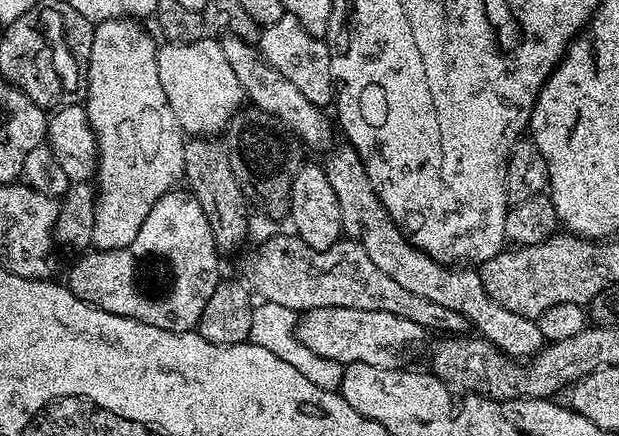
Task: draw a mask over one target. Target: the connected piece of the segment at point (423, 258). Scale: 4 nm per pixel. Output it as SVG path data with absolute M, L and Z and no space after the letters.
M333 145L327 151L326 157L328 159L323 159L322 165L334 188L334 196L338 196L338 212L342 212L344 234L351 241L362 244L370 260L374 260L374 264L378 264L378 268L382 268L386 276L391 276L409 292L415 292L417 296L422 296L434 304L442 304L442 308L458 312L479 337L491 346L496 346L508 357L531 360L540 353L542 339L535 317L527 318L516 310L507 310L500 303L503 301L486 292L484 282L475 269L453 268L443 262L436 262L429 254L413 246L407 234L386 212L382 200L378 200L370 184L370 176L366 176L366 168L353 146Z

